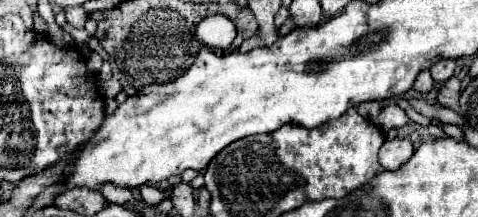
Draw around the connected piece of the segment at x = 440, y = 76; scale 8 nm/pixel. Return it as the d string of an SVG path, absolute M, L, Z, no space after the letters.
M440 60L430 68L434 82L446 82L454 76L454 60Z

